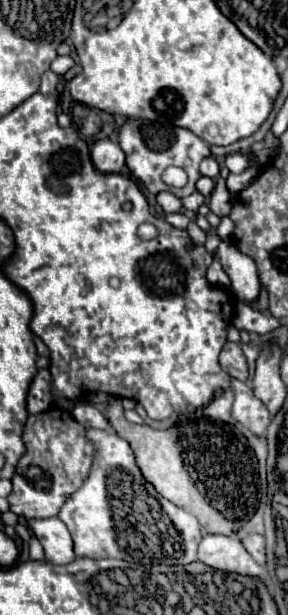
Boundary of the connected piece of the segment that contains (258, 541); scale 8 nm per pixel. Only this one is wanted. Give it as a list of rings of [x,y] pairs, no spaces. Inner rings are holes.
[[[250,534],[242,540],[244,548],[248,550],[248,554],[260,564],[266,566],[266,552],[264,552],[264,536],[262,534]]]

